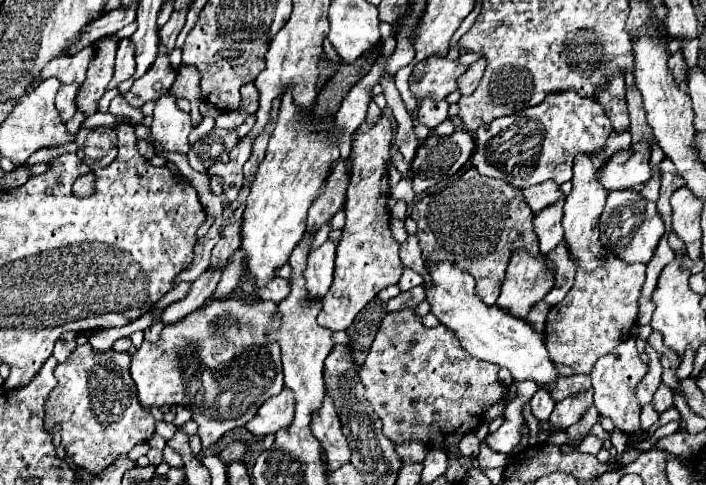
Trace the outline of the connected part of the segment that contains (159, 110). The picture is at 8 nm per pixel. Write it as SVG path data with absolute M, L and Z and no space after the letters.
M170 90L162 92L162 96L156 100L154 122L150 130L152 138L162 146L164 152L186 154L190 150L188 134L192 132L192 120L190 114L176 106L176 98L170 94Z

